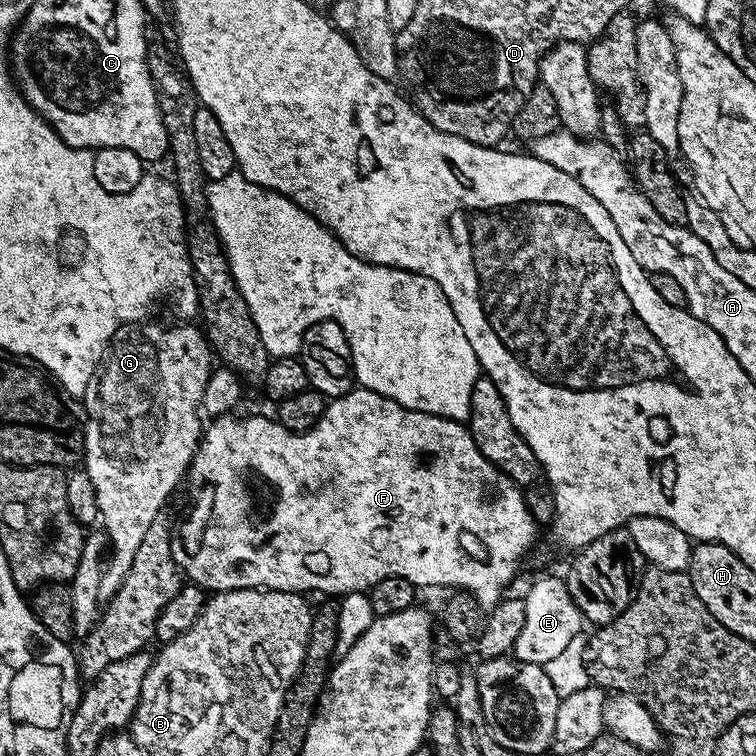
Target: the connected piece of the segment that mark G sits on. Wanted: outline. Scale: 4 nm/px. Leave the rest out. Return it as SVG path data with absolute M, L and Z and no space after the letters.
M176 322L180 324L174 325L173 328L167 328L164 324L148 323L123 324L113 334L82 397L82 415L84 417L84 458L82 468L83 471L87 472L90 482L94 486L99 523L104 523L104 528L108 531L108 550L106 549L106 559L103 561L98 591L98 598L101 602L107 602L114 598L114 594L118 590L118 586L122 586L126 574L130 574L130 565L134 563L134 554L138 550L138 545L142 543L142 538L146 538L146 530L150 530L150 526L154 521L161 519L163 512L160 511L163 510L164 503L168 500L168 495L179 484L182 484L182 477L187 473L188 466L192 462L192 455L196 452L197 444L200 443L202 435L202 423L200 424L200 420L202 421L202 413L200 411L202 390L206 390L208 375L211 374L214 367L214 353L209 345L208 338L197 325L195 328L192 322Z

